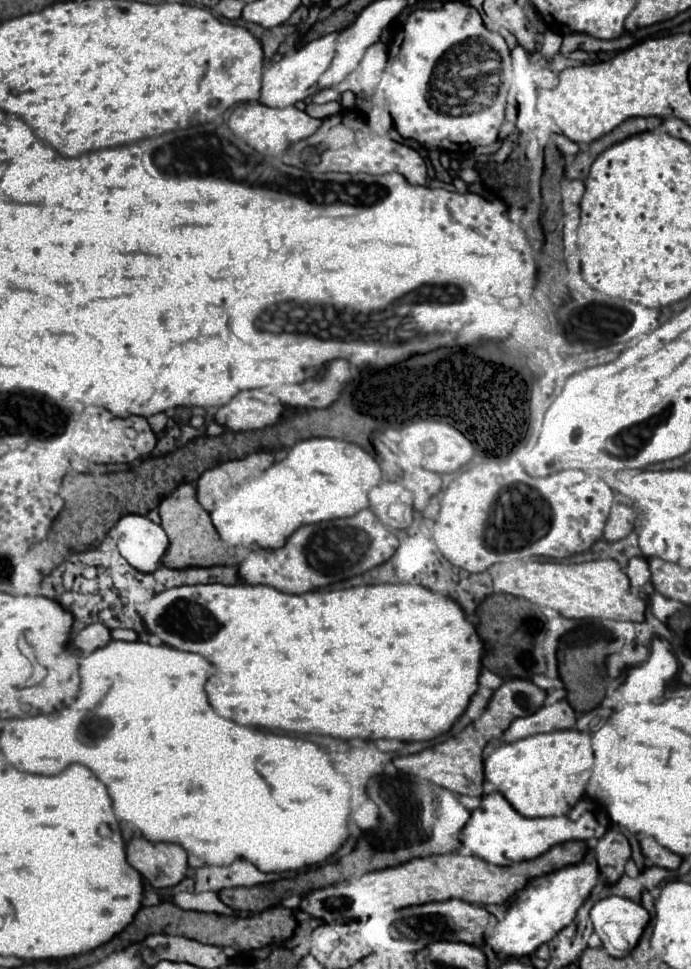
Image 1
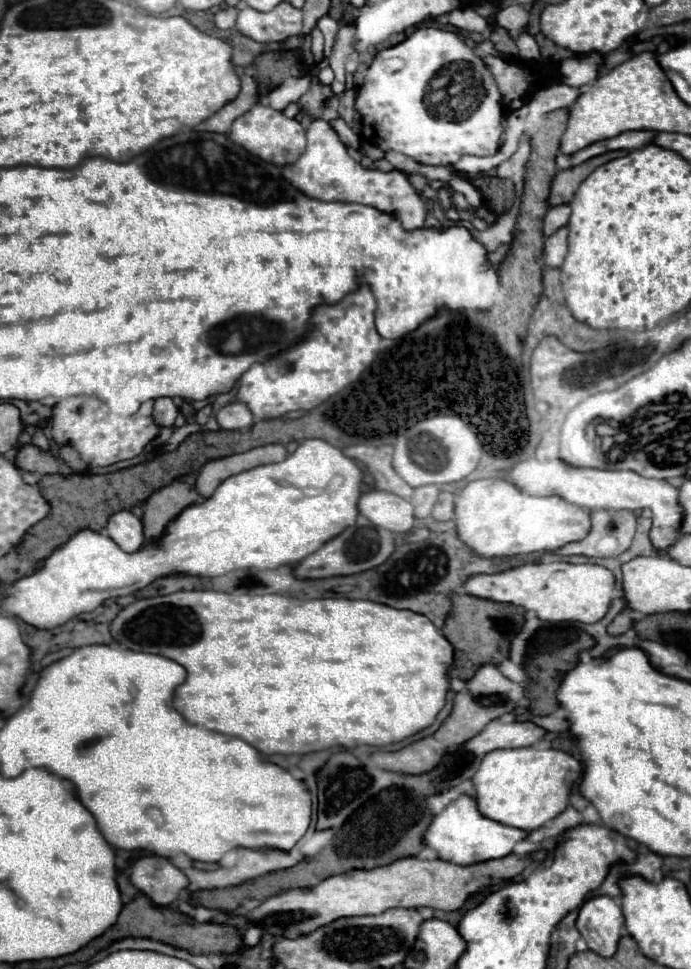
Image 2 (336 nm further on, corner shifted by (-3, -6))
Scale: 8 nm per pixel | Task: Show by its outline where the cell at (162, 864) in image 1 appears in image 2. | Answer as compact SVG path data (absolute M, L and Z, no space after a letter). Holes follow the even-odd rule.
M143 856L131 868L131 884L157 906L169 906L189 886L189 878L167 858Z

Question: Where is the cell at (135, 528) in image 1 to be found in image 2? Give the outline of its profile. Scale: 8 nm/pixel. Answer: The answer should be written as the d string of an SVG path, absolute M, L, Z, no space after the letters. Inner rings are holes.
M121 510L113 514L103 532L125 552L137 552L147 544L143 522L131 510Z

